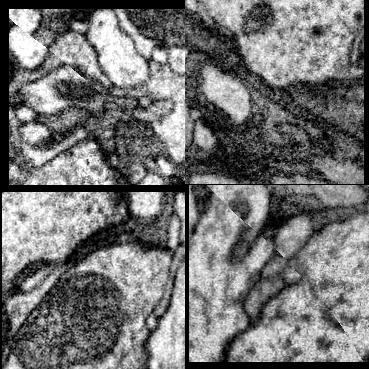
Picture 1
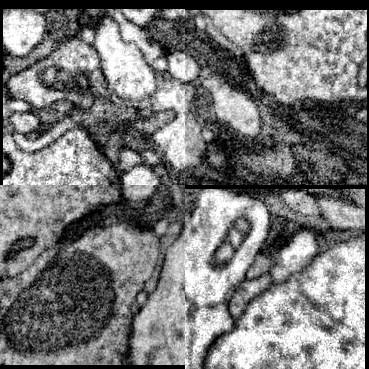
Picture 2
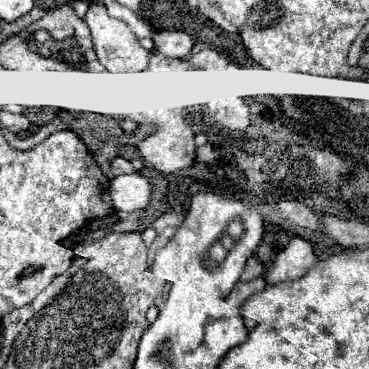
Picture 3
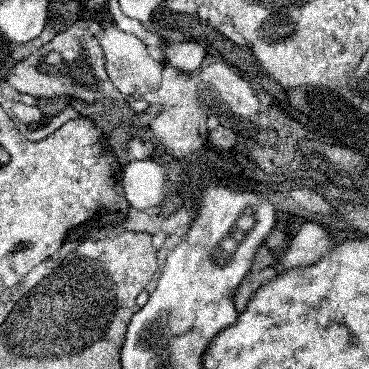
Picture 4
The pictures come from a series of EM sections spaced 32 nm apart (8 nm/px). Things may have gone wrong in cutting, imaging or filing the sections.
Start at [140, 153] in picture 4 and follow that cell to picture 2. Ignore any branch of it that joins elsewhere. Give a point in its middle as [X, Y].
[127, 158]

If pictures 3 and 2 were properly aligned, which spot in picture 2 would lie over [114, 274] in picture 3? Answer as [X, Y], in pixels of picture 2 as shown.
[104, 257]

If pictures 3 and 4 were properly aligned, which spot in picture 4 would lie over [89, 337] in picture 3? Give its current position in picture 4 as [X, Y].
[79, 319]

